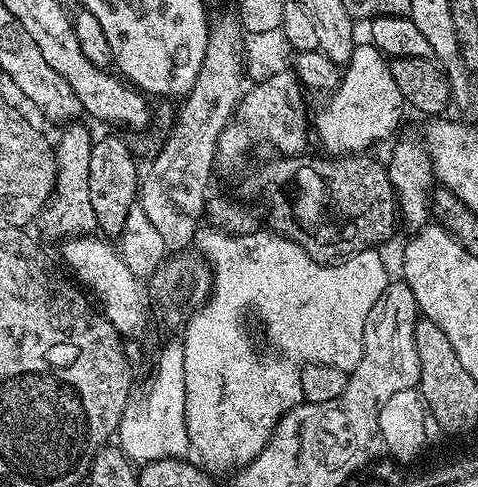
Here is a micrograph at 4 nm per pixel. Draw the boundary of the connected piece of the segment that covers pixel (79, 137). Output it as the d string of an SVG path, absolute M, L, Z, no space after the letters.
M72 121L62 128L59 140L54 140L53 146L57 157L57 181L55 191L49 197L49 201L43 207L43 212L37 220L38 234L44 240L59 239L66 241L72 237L91 237L97 231L97 213L93 213L93 200L89 198L89 161L91 160L91 145L93 134L87 127L82 127L82 122Z

